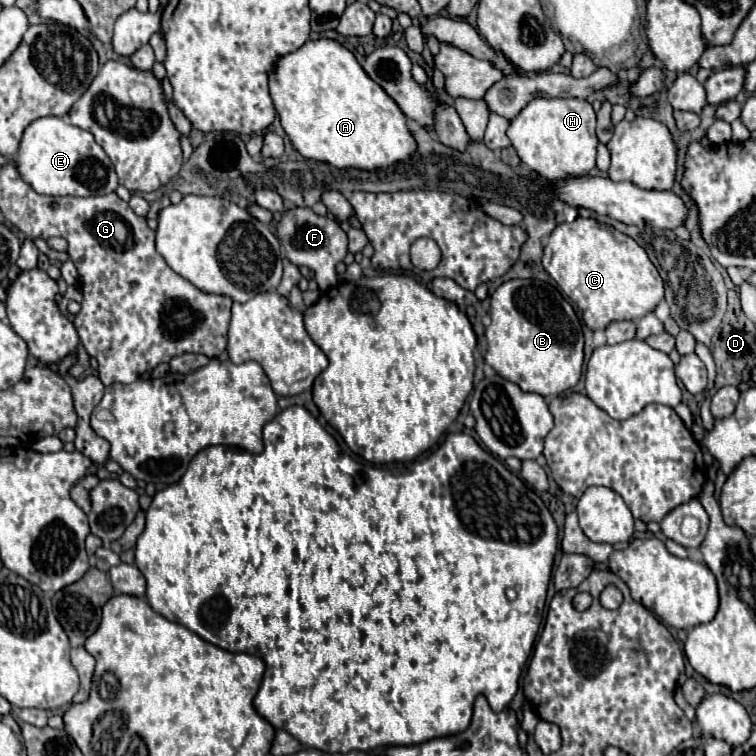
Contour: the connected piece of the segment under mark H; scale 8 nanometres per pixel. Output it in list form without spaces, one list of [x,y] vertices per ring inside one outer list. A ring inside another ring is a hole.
[[[535,98],[511,120],[507,136],[521,162],[545,180],[557,182],[587,176],[595,168],[599,140],[595,134],[595,110],[587,100]]]

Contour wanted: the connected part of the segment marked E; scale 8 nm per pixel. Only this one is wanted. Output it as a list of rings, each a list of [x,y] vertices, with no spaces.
[[[47,116],[31,122],[23,134],[17,154],[19,174],[39,194],[49,196],[101,196],[117,190],[117,174],[105,150],[87,130],[73,126],[67,118]]]

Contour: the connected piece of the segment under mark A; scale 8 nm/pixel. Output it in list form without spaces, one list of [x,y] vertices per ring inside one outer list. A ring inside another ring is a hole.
[[[309,40],[299,52],[279,58],[269,92],[285,134],[297,152],[309,160],[377,172],[405,162],[417,152],[407,116],[365,74],[355,56],[335,40]]]

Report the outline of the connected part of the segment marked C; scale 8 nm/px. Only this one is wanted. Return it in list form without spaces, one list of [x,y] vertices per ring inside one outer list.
[[[593,218],[559,224],[544,247],[542,266],[560,292],[581,310],[591,330],[605,330],[613,320],[639,320],[665,298],[663,280],[647,252],[629,236]]]

